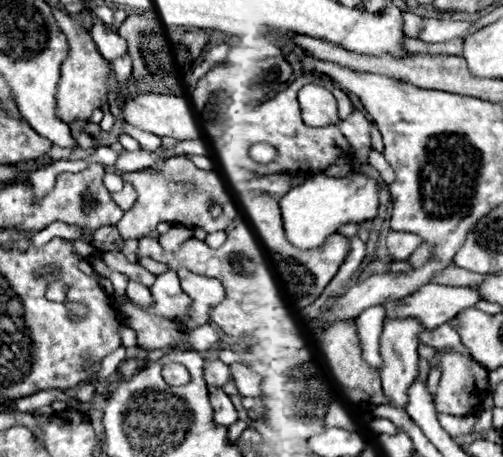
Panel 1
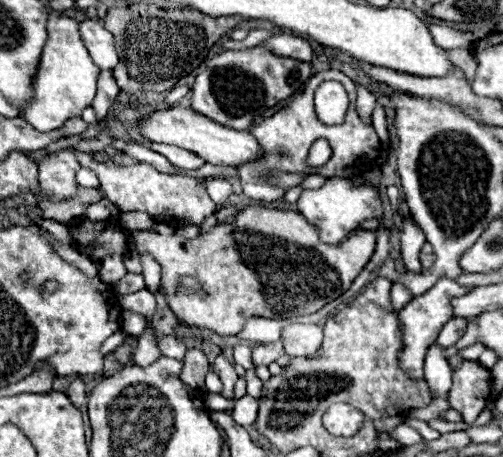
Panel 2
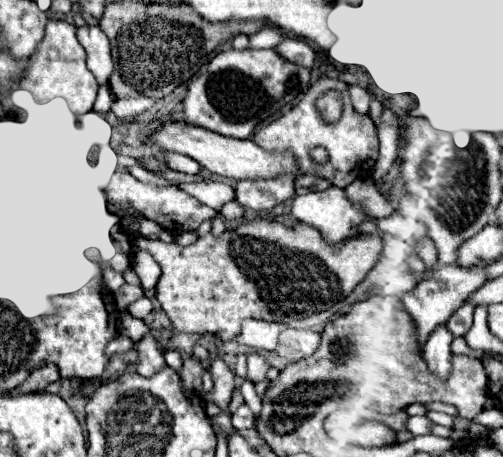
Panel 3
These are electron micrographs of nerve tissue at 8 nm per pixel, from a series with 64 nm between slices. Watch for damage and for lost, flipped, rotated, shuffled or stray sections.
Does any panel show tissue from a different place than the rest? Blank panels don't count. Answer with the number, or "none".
none

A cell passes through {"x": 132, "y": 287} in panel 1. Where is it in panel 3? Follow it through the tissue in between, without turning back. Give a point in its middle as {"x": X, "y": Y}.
{"x": 141, "y": 309}

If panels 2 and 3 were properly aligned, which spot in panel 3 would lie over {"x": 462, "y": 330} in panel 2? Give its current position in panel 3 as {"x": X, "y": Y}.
{"x": 464, "y": 324}

